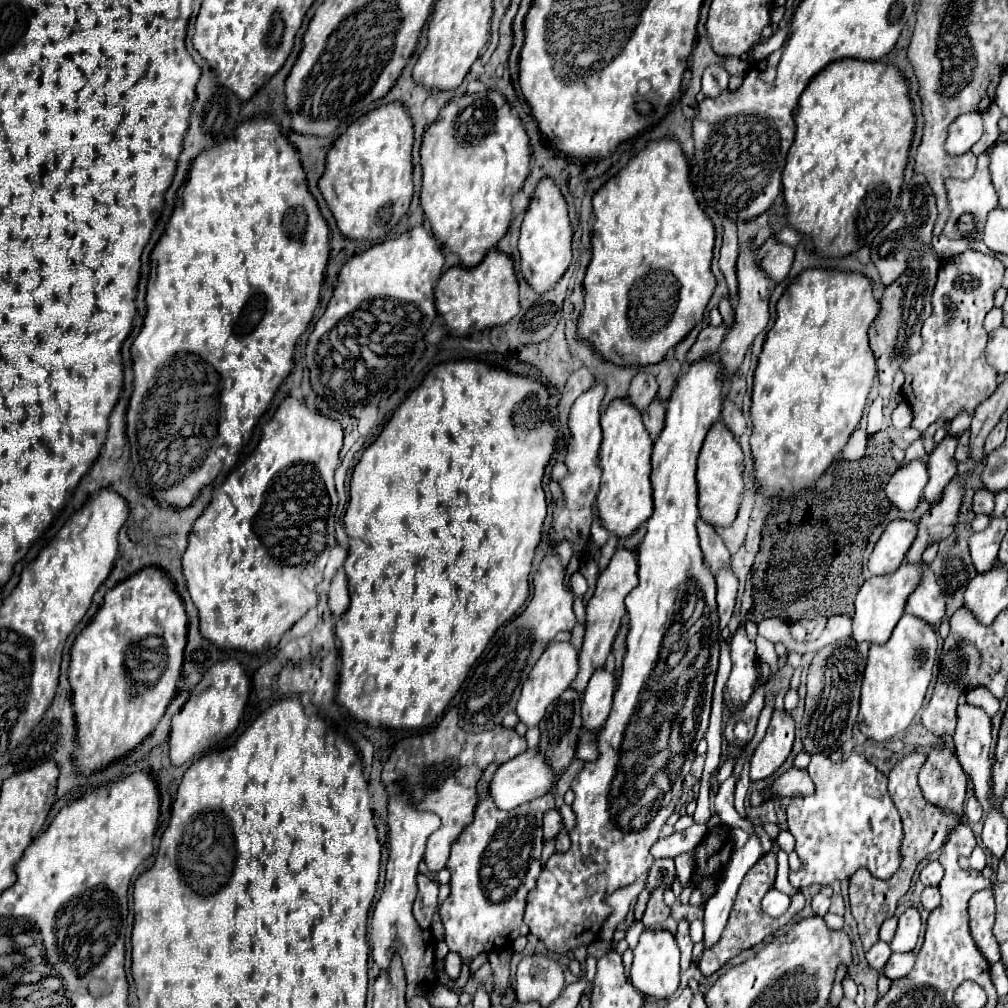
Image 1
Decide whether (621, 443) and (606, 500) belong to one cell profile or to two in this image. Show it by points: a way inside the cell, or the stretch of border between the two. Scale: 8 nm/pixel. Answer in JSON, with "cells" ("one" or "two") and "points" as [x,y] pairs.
{"cells":"one","points":[[627,470]]}

